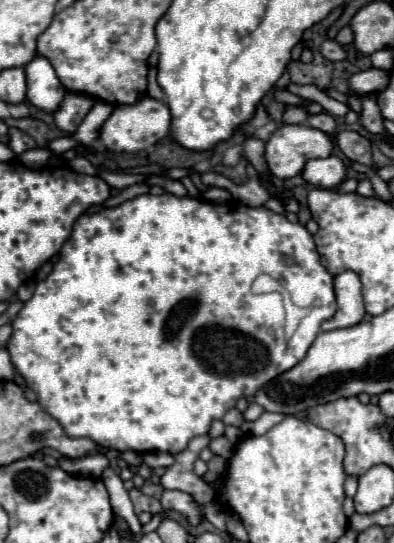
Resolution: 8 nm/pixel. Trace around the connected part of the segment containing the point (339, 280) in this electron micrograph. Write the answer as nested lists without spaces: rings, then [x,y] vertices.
[[[344,271],[334,277],[334,291],[338,301],[338,311],[332,319],[322,323],[322,331],[334,331],[334,329],[346,329],[352,325],[358,325],[366,311],[360,291],[360,279],[352,271]]]

